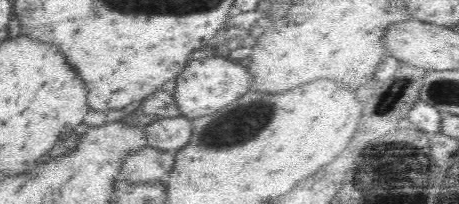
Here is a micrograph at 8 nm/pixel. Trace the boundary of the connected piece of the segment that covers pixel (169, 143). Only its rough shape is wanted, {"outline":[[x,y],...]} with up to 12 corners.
{"outline":[[183,116],[147,120],[149,147],[183,149],[193,124]]}

